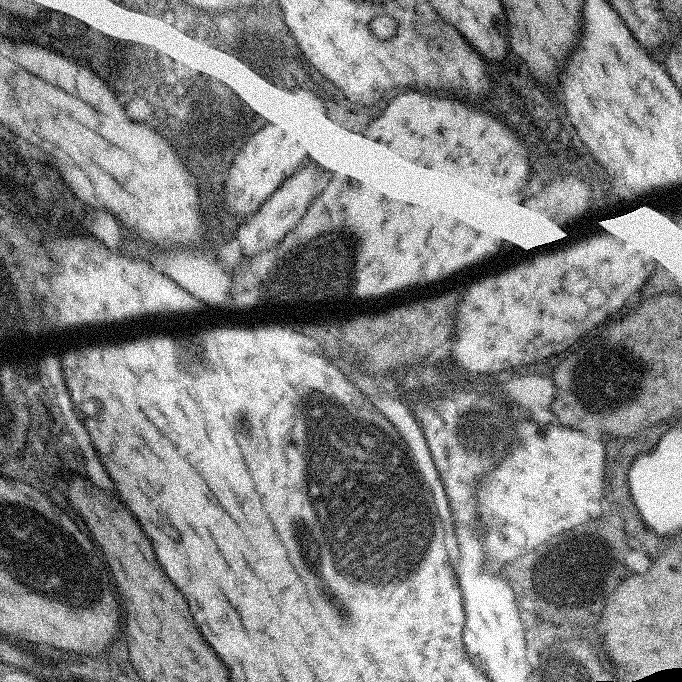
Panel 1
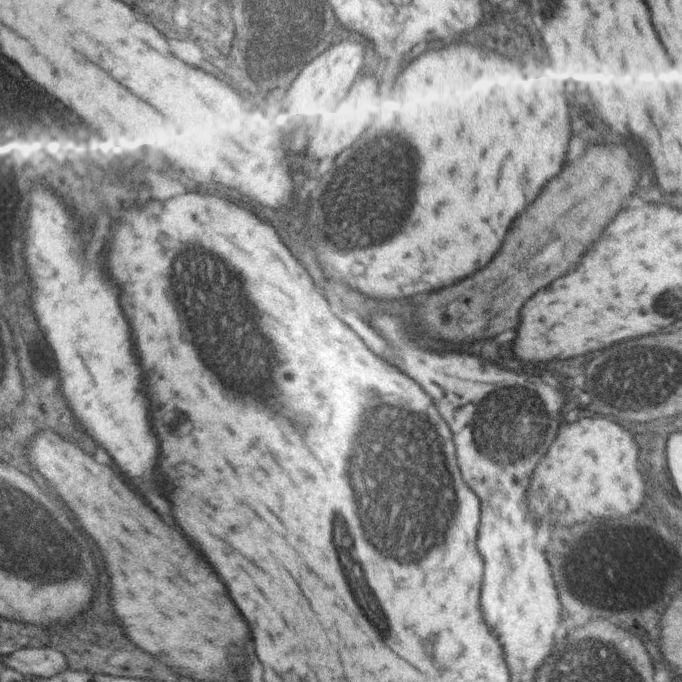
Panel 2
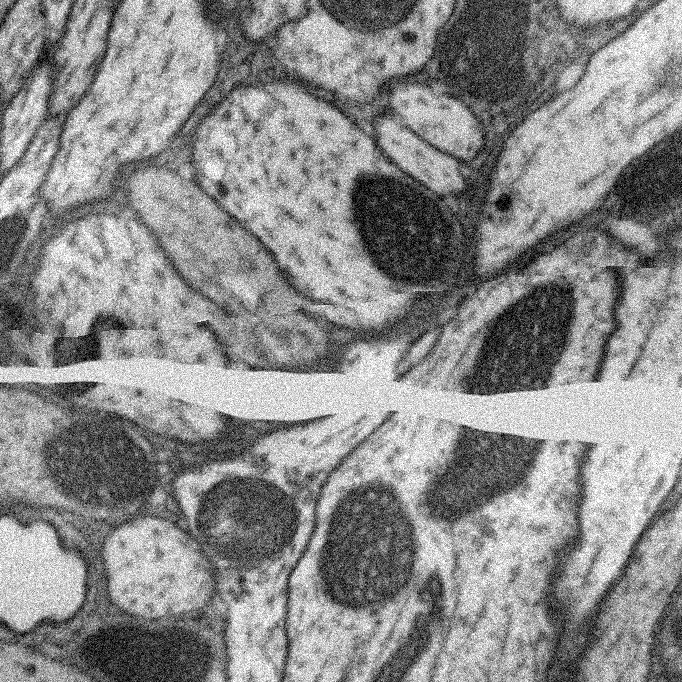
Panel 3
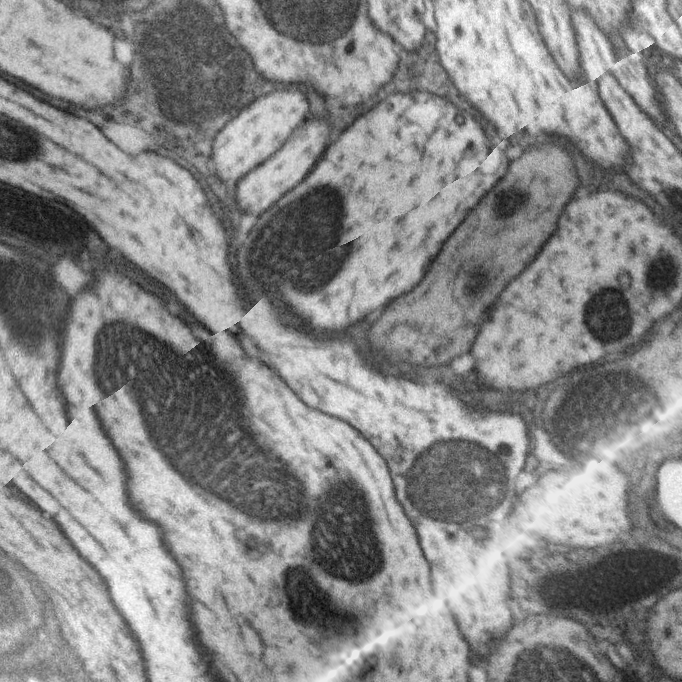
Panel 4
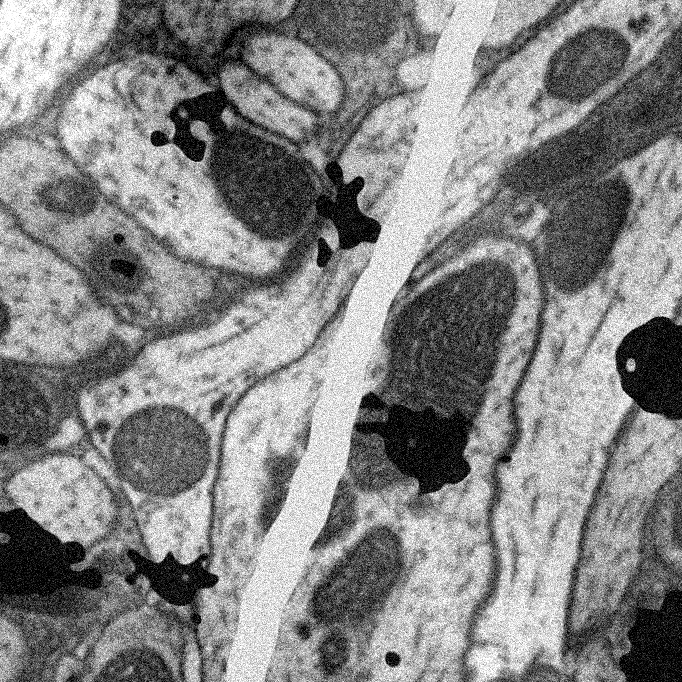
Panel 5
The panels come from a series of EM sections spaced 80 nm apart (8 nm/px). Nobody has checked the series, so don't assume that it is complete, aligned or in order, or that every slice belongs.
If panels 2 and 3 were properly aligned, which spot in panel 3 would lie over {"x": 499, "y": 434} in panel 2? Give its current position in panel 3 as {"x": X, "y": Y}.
{"x": 261, "y": 530}

